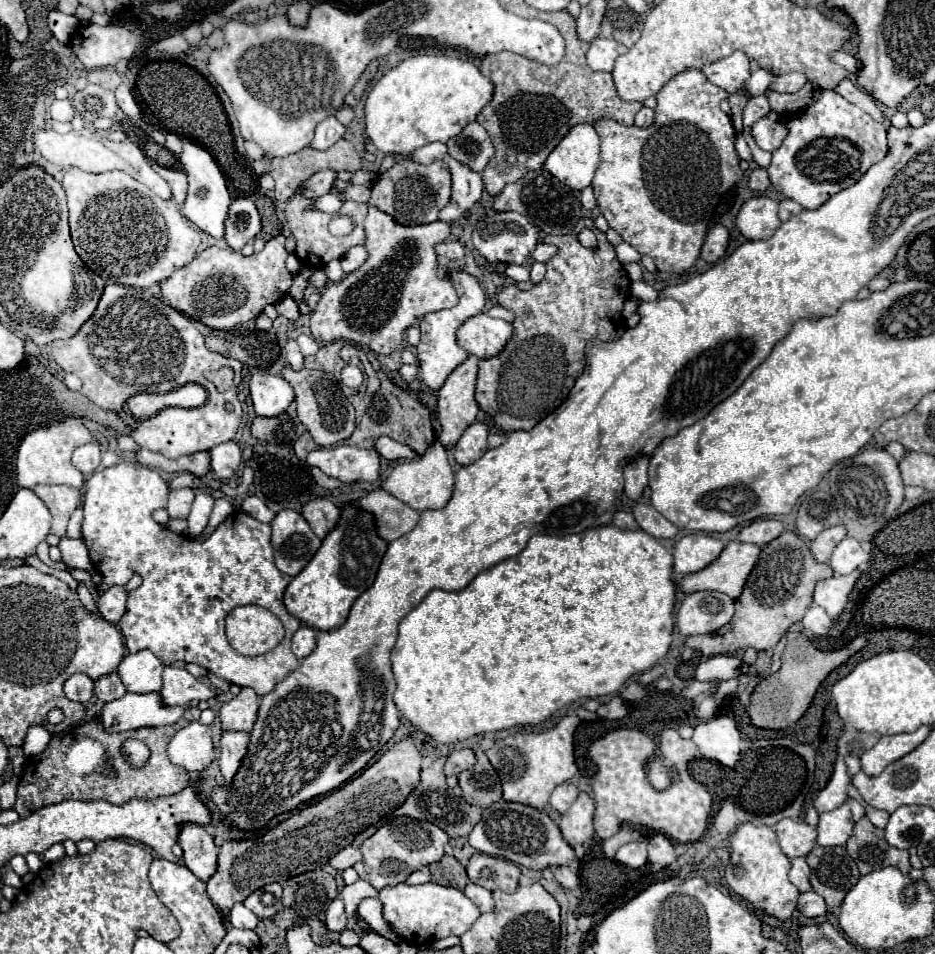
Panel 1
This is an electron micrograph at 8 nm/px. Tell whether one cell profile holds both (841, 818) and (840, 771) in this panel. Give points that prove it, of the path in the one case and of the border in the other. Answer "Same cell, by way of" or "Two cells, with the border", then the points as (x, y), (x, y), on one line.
Two cells, with the border (820, 814), (827, 813), (827, 811), (833, 811), (833, 809), (840, 807), (843, 803), (845, 803), (845, 801), (848, 801)

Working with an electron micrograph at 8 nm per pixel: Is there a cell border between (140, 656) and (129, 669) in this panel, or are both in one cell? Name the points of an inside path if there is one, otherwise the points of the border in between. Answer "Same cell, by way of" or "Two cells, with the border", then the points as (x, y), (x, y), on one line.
Same cell, by way of (135, 663)

